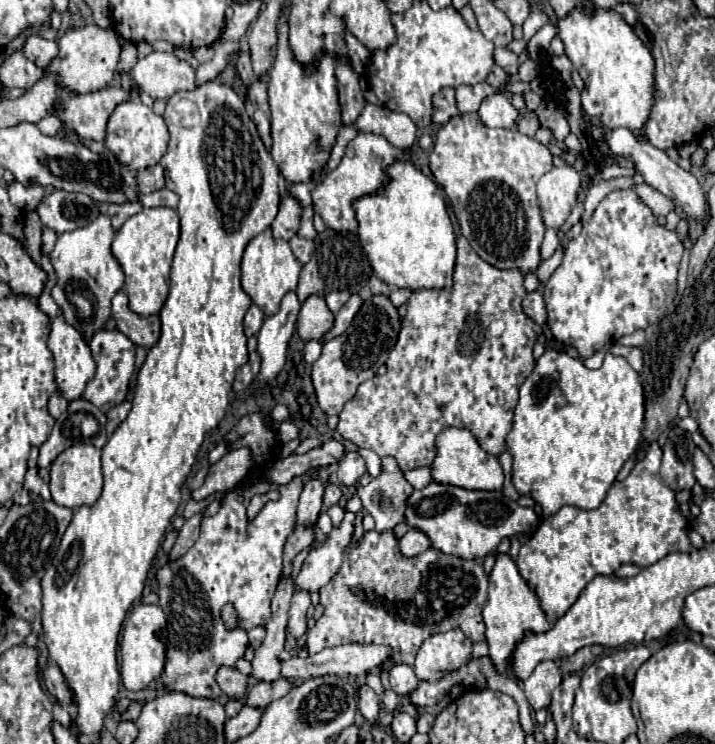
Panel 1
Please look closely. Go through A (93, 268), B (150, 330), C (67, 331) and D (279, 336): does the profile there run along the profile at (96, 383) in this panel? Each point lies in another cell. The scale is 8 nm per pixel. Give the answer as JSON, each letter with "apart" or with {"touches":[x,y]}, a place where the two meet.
{"A":{"touches":[94,333]},"B":{"touches":[126,336]},"C":{"touches":[94,371]},"D":"apart"}

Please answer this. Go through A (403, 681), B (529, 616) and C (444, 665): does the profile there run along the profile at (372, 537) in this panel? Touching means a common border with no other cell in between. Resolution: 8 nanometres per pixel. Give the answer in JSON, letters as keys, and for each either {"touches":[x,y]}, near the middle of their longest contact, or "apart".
{"A":{"touches":[391,668]},"B":{"touches":[483,608]},"C":{"touches":[441,632]}}

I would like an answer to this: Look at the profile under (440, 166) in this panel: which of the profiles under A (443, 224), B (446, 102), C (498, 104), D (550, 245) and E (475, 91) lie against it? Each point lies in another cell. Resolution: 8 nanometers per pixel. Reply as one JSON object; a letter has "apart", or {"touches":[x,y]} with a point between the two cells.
{"A":{"touches":[438,186]},"B":{"touches":[450,119]},"C":{"touches":[492,127]},"D":{"touches":[541,243]},"E":{"touches":[468,112]}}

